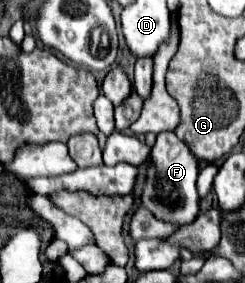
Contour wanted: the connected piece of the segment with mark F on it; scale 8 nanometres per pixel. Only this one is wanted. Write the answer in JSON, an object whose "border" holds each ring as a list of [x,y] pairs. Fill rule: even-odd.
{"border":[[[173,132],[157,134],[157,142],[151,148],[151,162],[145,172],[145,186],[141,192],[141,206],[151,210],[155,218],[161,222],[169,222],[175,226],[185,226],[195,222],[199,216],[199,192],[197,192],[197,174],[199,160],[191,154],[189,146],[179,140]]]}

